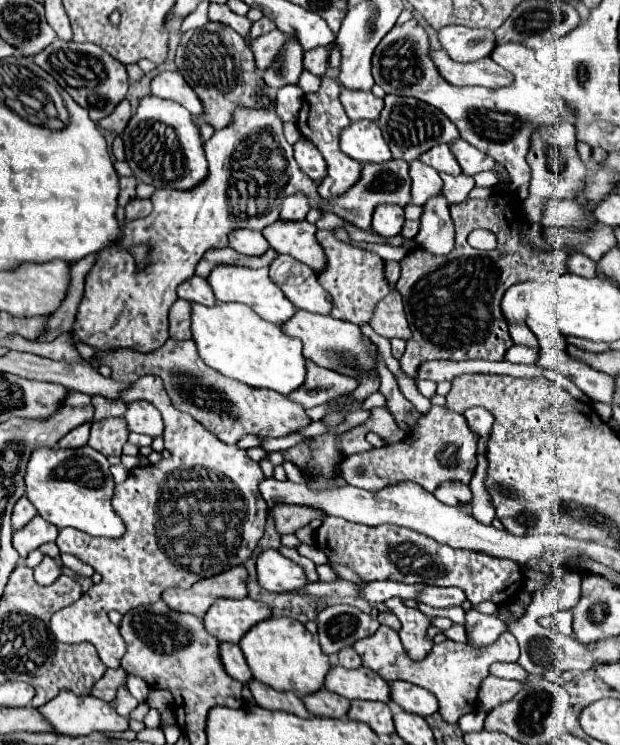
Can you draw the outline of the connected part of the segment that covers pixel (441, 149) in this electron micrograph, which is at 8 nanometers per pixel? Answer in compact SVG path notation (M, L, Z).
M435 146L427 154L423 154L419 160L423 164L435 168L437 172L445 172L445 174L451 174L451 176L461 174L461 166L455 160L455 156L453 156L453 152L451 152L449 146Z

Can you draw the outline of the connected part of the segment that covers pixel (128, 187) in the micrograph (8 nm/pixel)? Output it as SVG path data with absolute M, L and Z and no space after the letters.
M127 176L127 178L119 178L119 206L125 206L129 200L135 198L135 188L137 188L137 178L135 176Z

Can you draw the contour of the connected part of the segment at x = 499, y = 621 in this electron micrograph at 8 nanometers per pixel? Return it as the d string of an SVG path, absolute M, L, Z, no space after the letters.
M499 606L499 616L487 616L471 608L465 612L465 630L467 630L467 644L473 648L485 648L493 644L501 632L505 632L505 620L517 620L509 614L505 606Z

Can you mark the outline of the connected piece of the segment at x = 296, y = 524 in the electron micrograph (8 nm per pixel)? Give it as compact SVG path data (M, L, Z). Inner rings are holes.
M275 506L275 510L271 510L269 514L273 514L275 530L281 536L295 534L301 526L309 524L315 518L325 516L325 514L319 514L319 510L307 510L305 506Z

